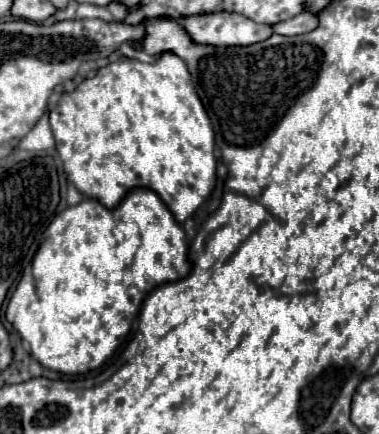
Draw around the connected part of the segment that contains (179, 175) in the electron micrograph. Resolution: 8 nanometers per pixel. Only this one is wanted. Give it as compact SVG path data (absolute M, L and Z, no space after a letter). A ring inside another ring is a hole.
M163 51L161 55L155 57L153 63L141 63L137 59L119 59L119 61L113 61L105 67L101 67L97 71L95 77L89 77L89 79L83 79L79 83L79 87L71 93L63 93L57 107L49 111L49 125L53 129L53 135L55 135L55 141L57 141L57 153L59 157L63 159L63 165L65 165L65 175L67 179L87 197L93 197L93 199L99 199L107 209L113 209L119 205L119 201L135 187L147 187L155 193L159 193L159 197L163 199L163 203L169 207L169 211L175 215L175 219L179 223L183 223L187 217L191 217L199 205L209 197L209 193L213 191L215 187L215 167L217 167L217 161L215 161L215 153L213 153L213 131L211 131L211 121L207 119L207 111L203 111L203 105L199 103L199 97L195 95L195 89L193 89L193 83L191 83L191 75L183 63L183 59L179 59L175 53L171 51Z

